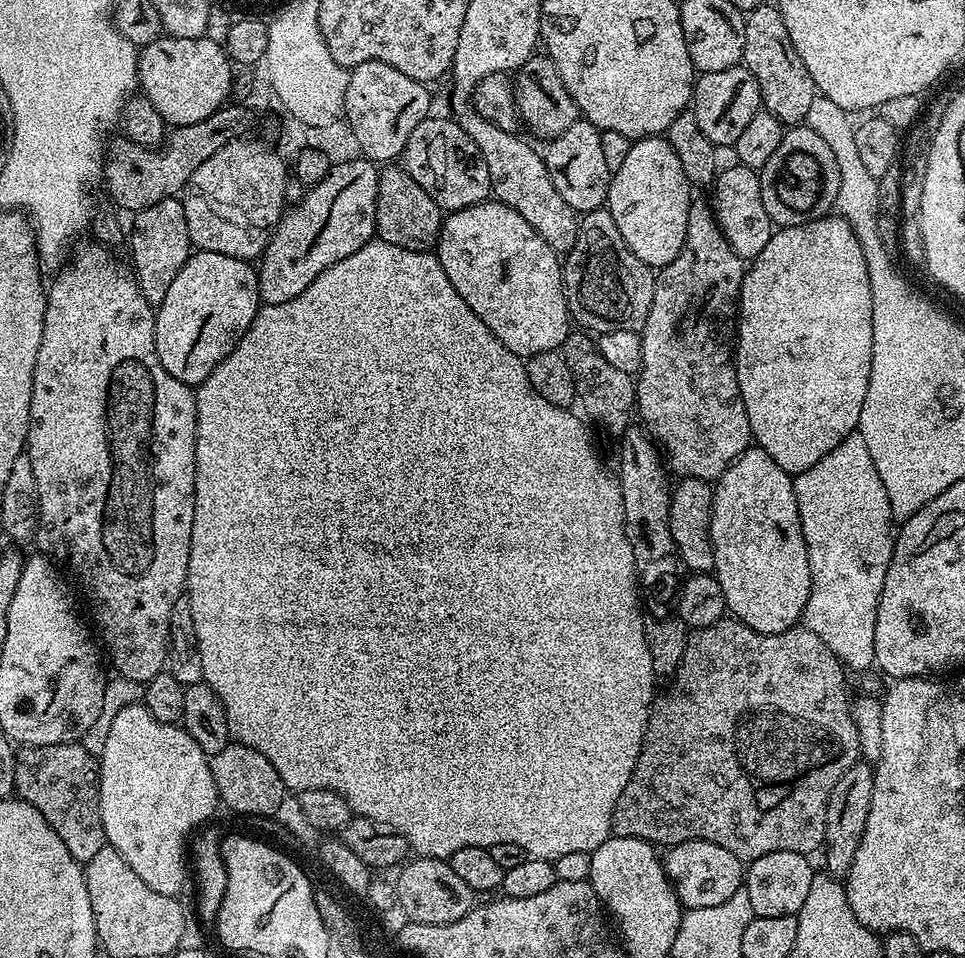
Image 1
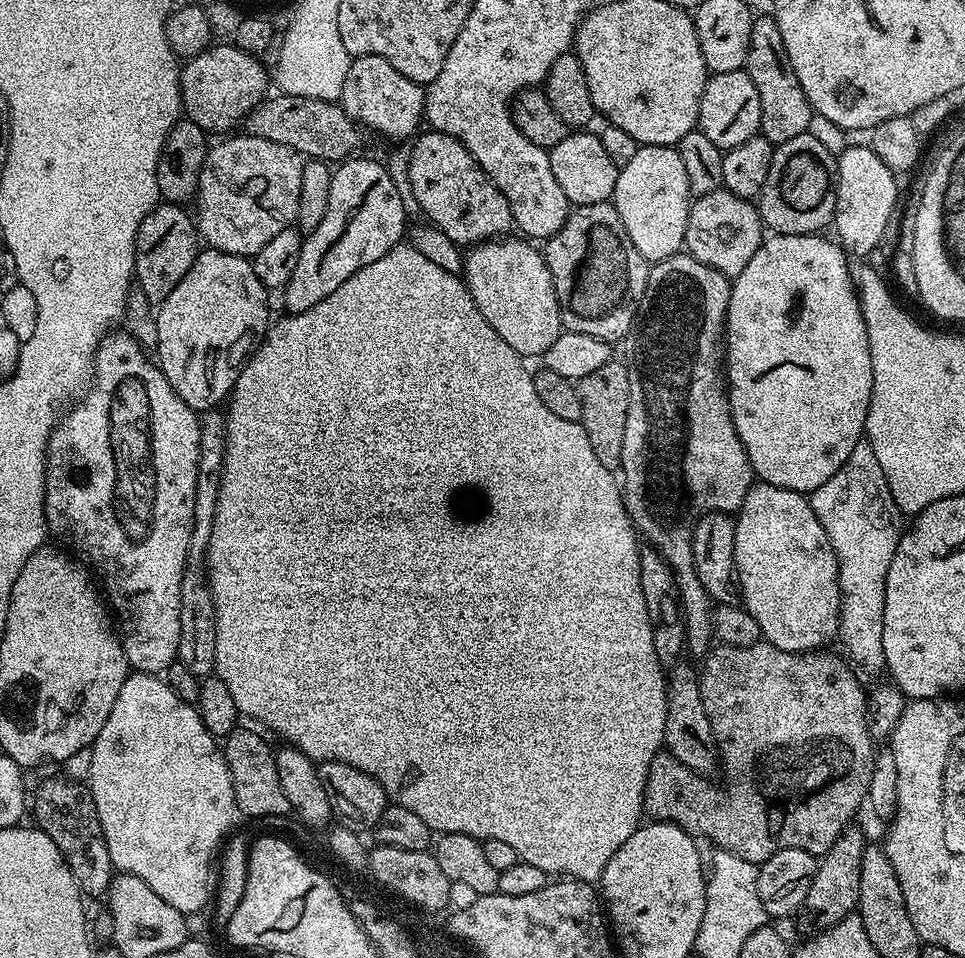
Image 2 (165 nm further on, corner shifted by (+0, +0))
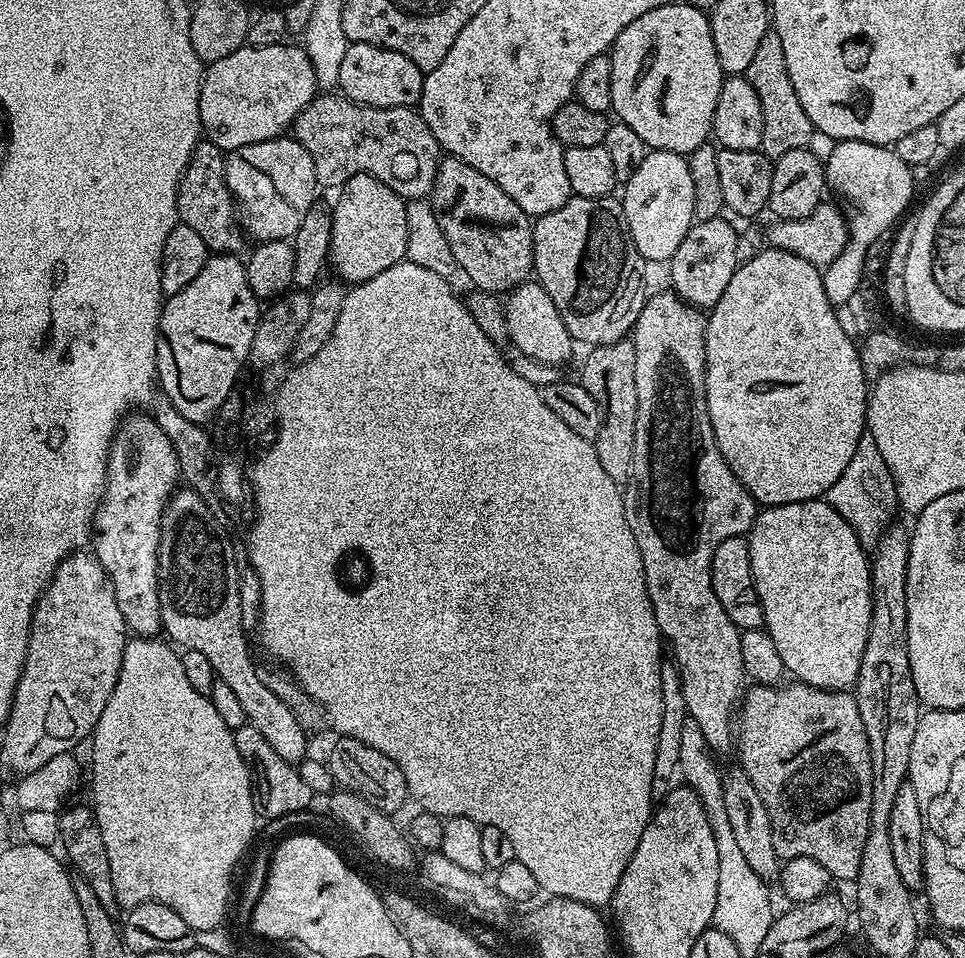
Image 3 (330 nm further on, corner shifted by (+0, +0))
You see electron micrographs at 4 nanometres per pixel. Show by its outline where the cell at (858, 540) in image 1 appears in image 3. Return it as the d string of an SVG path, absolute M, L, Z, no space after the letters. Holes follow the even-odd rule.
M866 434L860 439L858 450L854 450L854 458L850 458L838 482L830 486L826 499L830 506L834 506L834 510L838 510L838 514L842 514L857 539L865 546L875 546L880 535L893 523L892 515L898 512L894 478L872 436Z

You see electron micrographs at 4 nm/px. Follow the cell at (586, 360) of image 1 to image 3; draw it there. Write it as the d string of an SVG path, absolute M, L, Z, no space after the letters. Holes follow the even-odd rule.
M625 338L613 344L598 344L591 349L592 352L584 360L584 369L581 370L579 379L584 388L599 402L601 417L600 429L594 441L598 462L602 462L602 470L610 474L610 478L621 486L627 484L630 470L634 466L634 430L638 418L638 393L634 387L634 346L631 339Z

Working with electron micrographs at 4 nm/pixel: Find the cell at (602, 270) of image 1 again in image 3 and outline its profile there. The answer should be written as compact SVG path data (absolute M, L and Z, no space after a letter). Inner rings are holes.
M574 194L568 199L566 206L562 206L550 214L539 217L532 226L532 267L535 279L544 287L546 294L550 294L550 298L554 302L558 314L562 314L562 322L566 322L566 330L571 334L573 341L577 345L588 344L587 346L595 346L598 344L613 344L625 339L631 333L633 326L635 326L638 314L644 309L646 303L646 297L644 297L644 267L646 267L646 261L642 254L638 254L638 250L630 238L630 230L626 222L623 203L612 196L586 198L585 196Z

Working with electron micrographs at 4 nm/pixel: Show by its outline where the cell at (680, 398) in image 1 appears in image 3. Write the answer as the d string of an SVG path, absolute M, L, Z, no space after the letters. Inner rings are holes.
M668 290L668 293L657 304L645 303L644 309L638 314L636 324L630 333L630 339L634 346L634 387L638 393L638 418L634 430L634 466L630 470L627 484L623 485L622 495L626 510L626 522L630 522L630 534L634 534L634 542L638 542L638 550L642 554L646 590L650 594L650 602L660 627L660 635L666 641L667 647L668 644L672 647L673 657L671 656L671 659L680 675L682 698L686 698L688 715L694 722L698 722L698 727L702 729L705 745L713 753L731 753L734 748L734 717L737 715L738 705L742 699L742 689L745 687L744 680L746 681L740 646L741 629L736 628L734 622L730 622L730 618L726 618L726 610L722 610L722 602L718 602L718 594L714 594L710 570L712 569L714 550L718 550L718 542L726 542L726 538L747 534L751 530L753 522L756 521L758 505L756 499L746 490L746 486L742 486L742 482L736 477L734 470L730 470L726 458L722 458L722 450L718 450L718 442L714 438L714 426L710 426L710 414L706 406L706 374L704 373L705 327L705 313L681 300L672 290Z

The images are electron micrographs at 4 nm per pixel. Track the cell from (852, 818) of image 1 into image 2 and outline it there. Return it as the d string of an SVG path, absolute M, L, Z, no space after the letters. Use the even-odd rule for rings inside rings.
M849 826L844 833L819 857L814 882L810 882L810 890L804 899L804 907L798 919L808 930L832 928L842 918L853 915L860 902L860 879L862 878L862 854L866 847L866 839L856 826Z

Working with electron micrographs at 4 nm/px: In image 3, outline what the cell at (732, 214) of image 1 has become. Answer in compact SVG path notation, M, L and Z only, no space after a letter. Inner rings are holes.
M724 219L696 220L686 238L682 238L678 250L674 250L670 261L673 284L671 287L676 295L701 310L711 310L718 298L722 298L722 290L730 286L730 278L734 278L738 261L741 259L736 228Z

